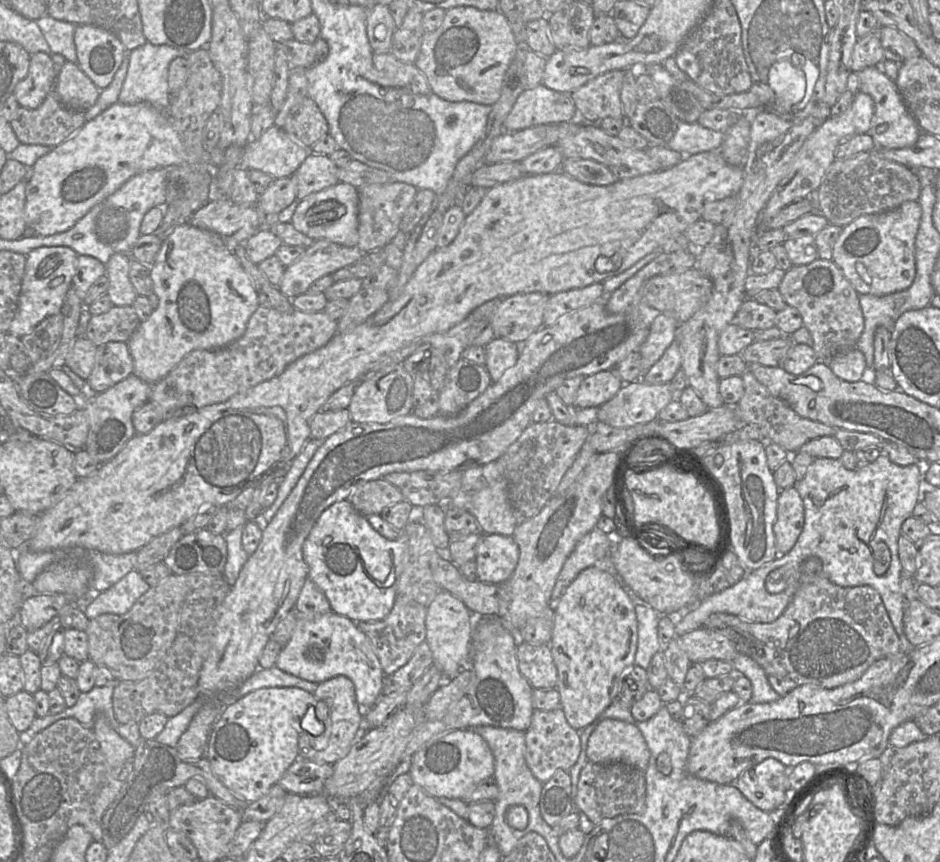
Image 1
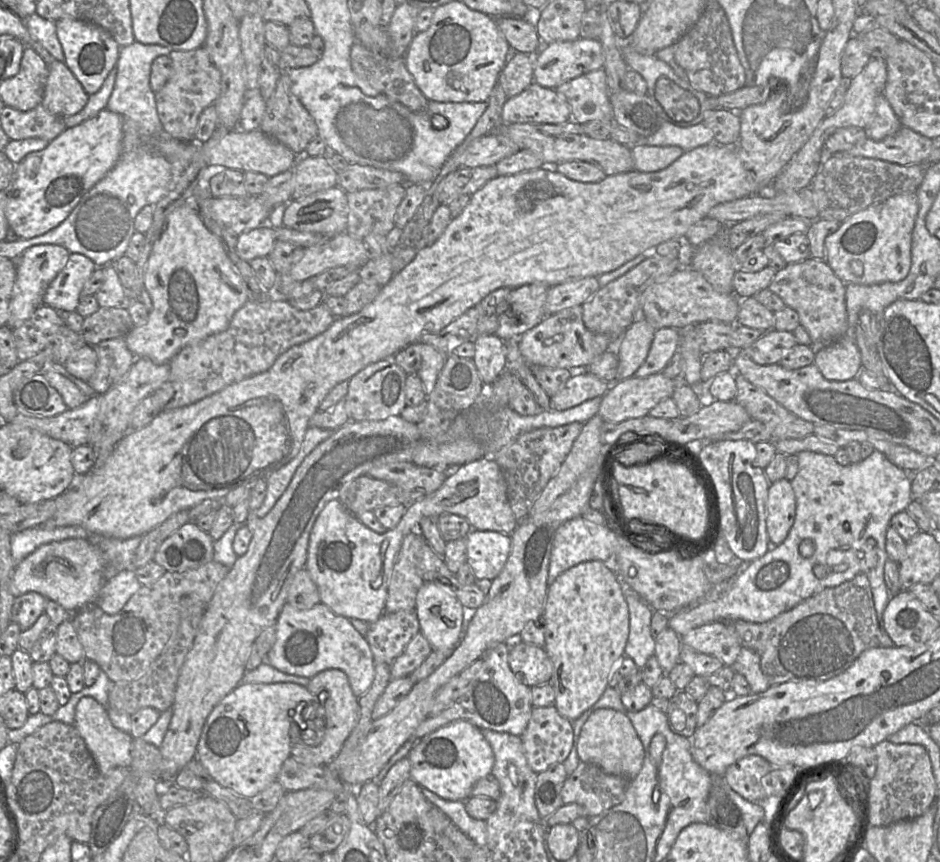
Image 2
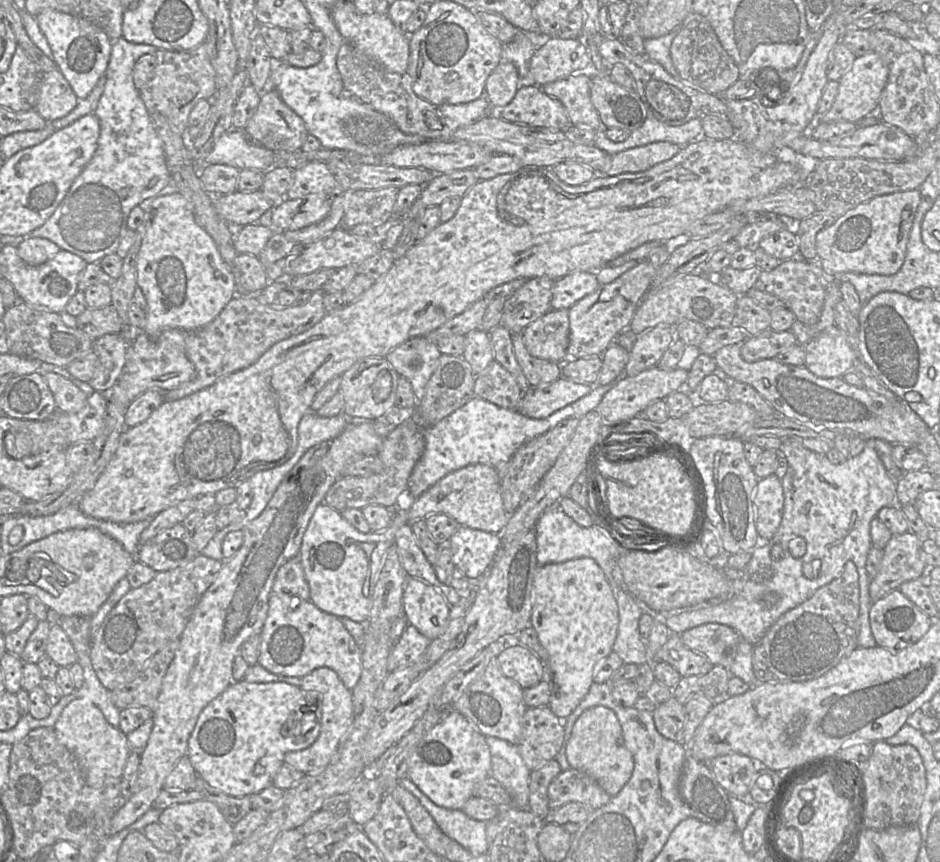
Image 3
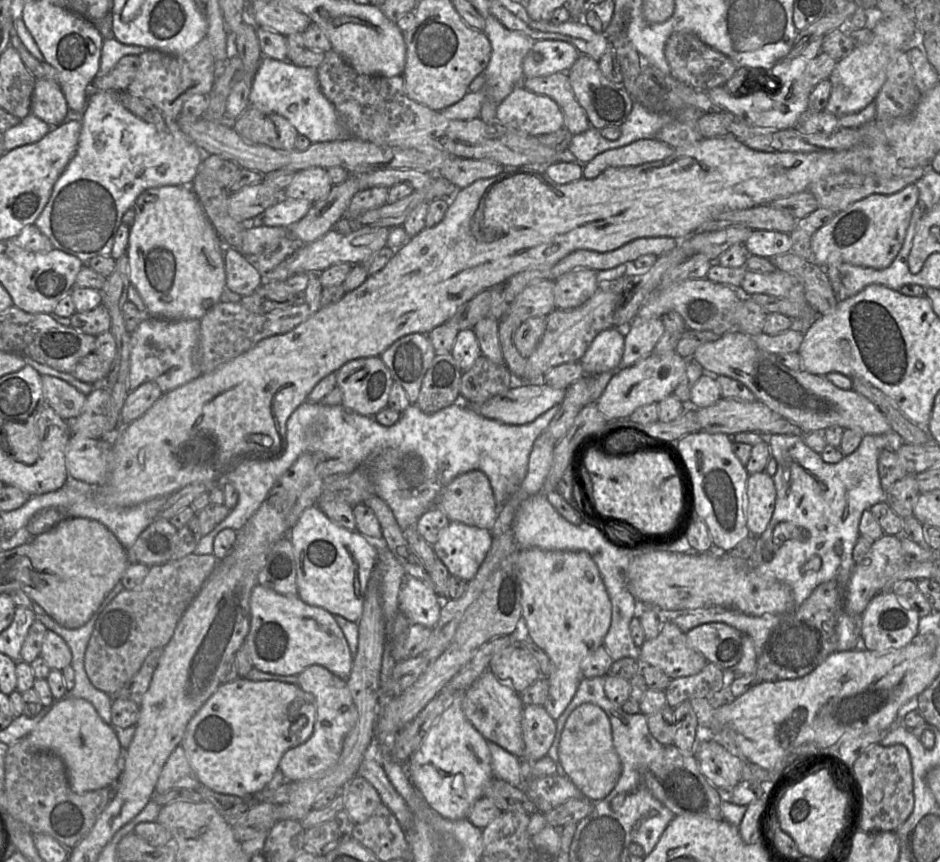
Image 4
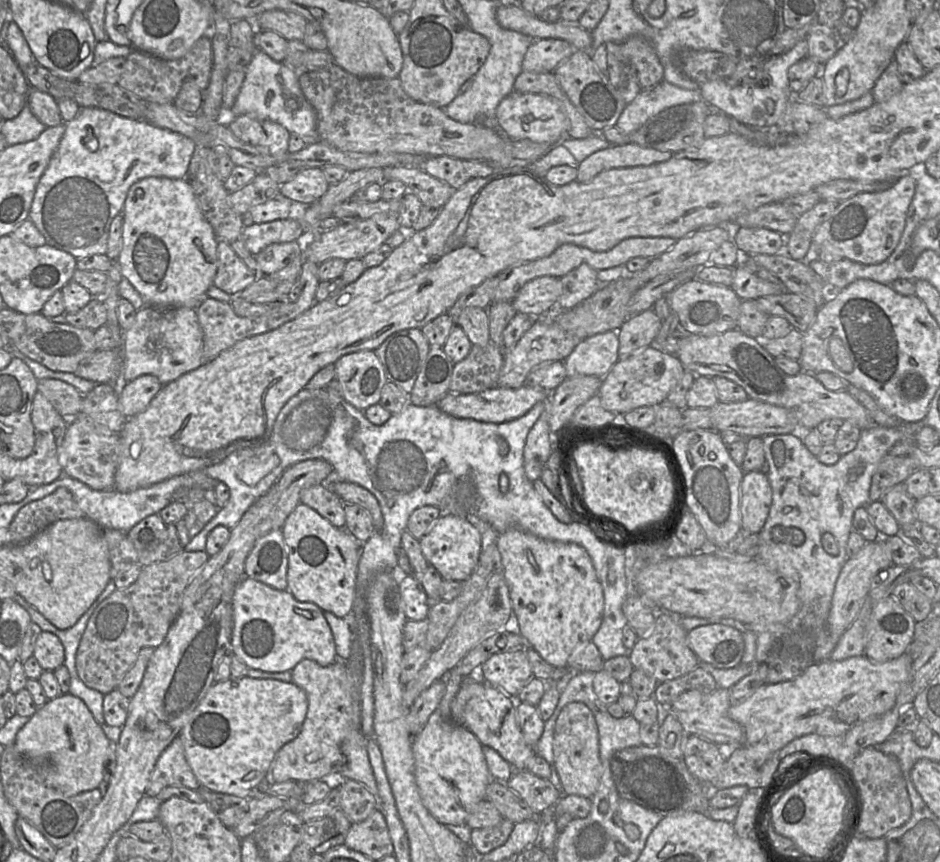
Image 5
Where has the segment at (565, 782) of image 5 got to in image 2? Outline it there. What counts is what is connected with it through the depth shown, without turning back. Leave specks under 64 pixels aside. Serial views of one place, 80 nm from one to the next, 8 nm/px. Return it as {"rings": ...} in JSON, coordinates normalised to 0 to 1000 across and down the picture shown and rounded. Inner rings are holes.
{"rings":[[[649,821],[632,824],[621,839],[613,871],[617,884],[634,887],[644,897],[673,905],[681,896],[685,879],[685,865],[670,834]]]}

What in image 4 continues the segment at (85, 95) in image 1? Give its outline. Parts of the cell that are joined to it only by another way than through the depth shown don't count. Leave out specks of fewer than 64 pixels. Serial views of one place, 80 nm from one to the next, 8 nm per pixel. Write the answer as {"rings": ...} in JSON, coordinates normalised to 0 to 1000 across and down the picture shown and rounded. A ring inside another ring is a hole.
{"rings":[[[51,92],[38,94],[33,115],[34,132],[55,147],[68,142],[73,129],[69,110],[62,95]]]}

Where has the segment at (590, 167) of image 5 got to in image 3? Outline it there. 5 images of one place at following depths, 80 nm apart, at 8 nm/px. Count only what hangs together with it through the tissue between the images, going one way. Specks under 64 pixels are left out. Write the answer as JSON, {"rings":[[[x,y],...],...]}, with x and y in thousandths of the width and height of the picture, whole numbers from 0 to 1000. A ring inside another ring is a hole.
{"rings":[[[700,164],[668,172],[650,180],[650,193],[647,200],[635,202],[656,203],[665,200],[682,200],[714,184],[724,171],[715,165]]]}

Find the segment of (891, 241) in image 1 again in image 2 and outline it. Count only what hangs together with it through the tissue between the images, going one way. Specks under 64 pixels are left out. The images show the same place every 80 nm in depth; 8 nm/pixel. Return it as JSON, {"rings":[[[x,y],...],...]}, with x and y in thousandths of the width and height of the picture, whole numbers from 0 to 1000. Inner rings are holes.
{"rings":[[[974,223],[949,227],[914,245],[878,277],[878,303],[899,329],[956,327],[969,311],[970,269],[978,245]]]}

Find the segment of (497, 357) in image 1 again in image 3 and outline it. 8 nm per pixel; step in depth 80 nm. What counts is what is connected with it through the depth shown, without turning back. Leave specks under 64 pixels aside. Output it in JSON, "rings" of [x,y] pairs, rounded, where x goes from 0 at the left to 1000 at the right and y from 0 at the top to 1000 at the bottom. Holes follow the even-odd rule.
{"rings":[[[513,382],[497,386],[491,414],[500,422],[505,435],[527,419],[520,386]]]}

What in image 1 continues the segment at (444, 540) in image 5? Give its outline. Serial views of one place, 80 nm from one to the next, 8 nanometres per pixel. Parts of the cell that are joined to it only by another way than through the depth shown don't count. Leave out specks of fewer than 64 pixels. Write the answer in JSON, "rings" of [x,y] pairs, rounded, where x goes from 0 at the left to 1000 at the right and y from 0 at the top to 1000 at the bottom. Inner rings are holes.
{"rings":[[[514,619],[506,635],[507,672],[517,677],[538,675],[552,648],[552,635],[545,622]]]}

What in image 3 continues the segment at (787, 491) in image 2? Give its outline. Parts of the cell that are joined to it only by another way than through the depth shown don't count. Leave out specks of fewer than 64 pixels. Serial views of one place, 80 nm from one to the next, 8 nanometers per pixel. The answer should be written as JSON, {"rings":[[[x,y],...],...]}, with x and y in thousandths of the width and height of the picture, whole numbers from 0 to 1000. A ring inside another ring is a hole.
{"rings":[[[823,550],[807,556],[801,570],[801,586],[805,618],[811,626],[819,626],[832,603],[834,574],[831,556]]]}

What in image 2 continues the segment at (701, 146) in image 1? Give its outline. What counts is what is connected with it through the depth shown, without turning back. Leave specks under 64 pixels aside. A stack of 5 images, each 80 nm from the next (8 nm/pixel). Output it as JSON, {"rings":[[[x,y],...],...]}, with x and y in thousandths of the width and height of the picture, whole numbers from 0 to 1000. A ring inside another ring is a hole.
{"rings":[[[705,142],[696,155],[681,159],[677,168],[721,169],[732,175],[756,166],[760,166],[759,152],[748,142],[732,147]]]}

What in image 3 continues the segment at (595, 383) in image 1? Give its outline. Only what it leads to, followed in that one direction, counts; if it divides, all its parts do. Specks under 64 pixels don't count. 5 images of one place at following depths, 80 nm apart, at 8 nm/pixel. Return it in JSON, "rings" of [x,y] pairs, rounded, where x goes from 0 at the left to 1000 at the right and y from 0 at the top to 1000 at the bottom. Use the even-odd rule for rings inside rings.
{"rings":[[[597,437],[585,445],[563,449],[559,451],[550,477],[566,486],[582,485],[593,476],[623,459],[631,448]]]}

